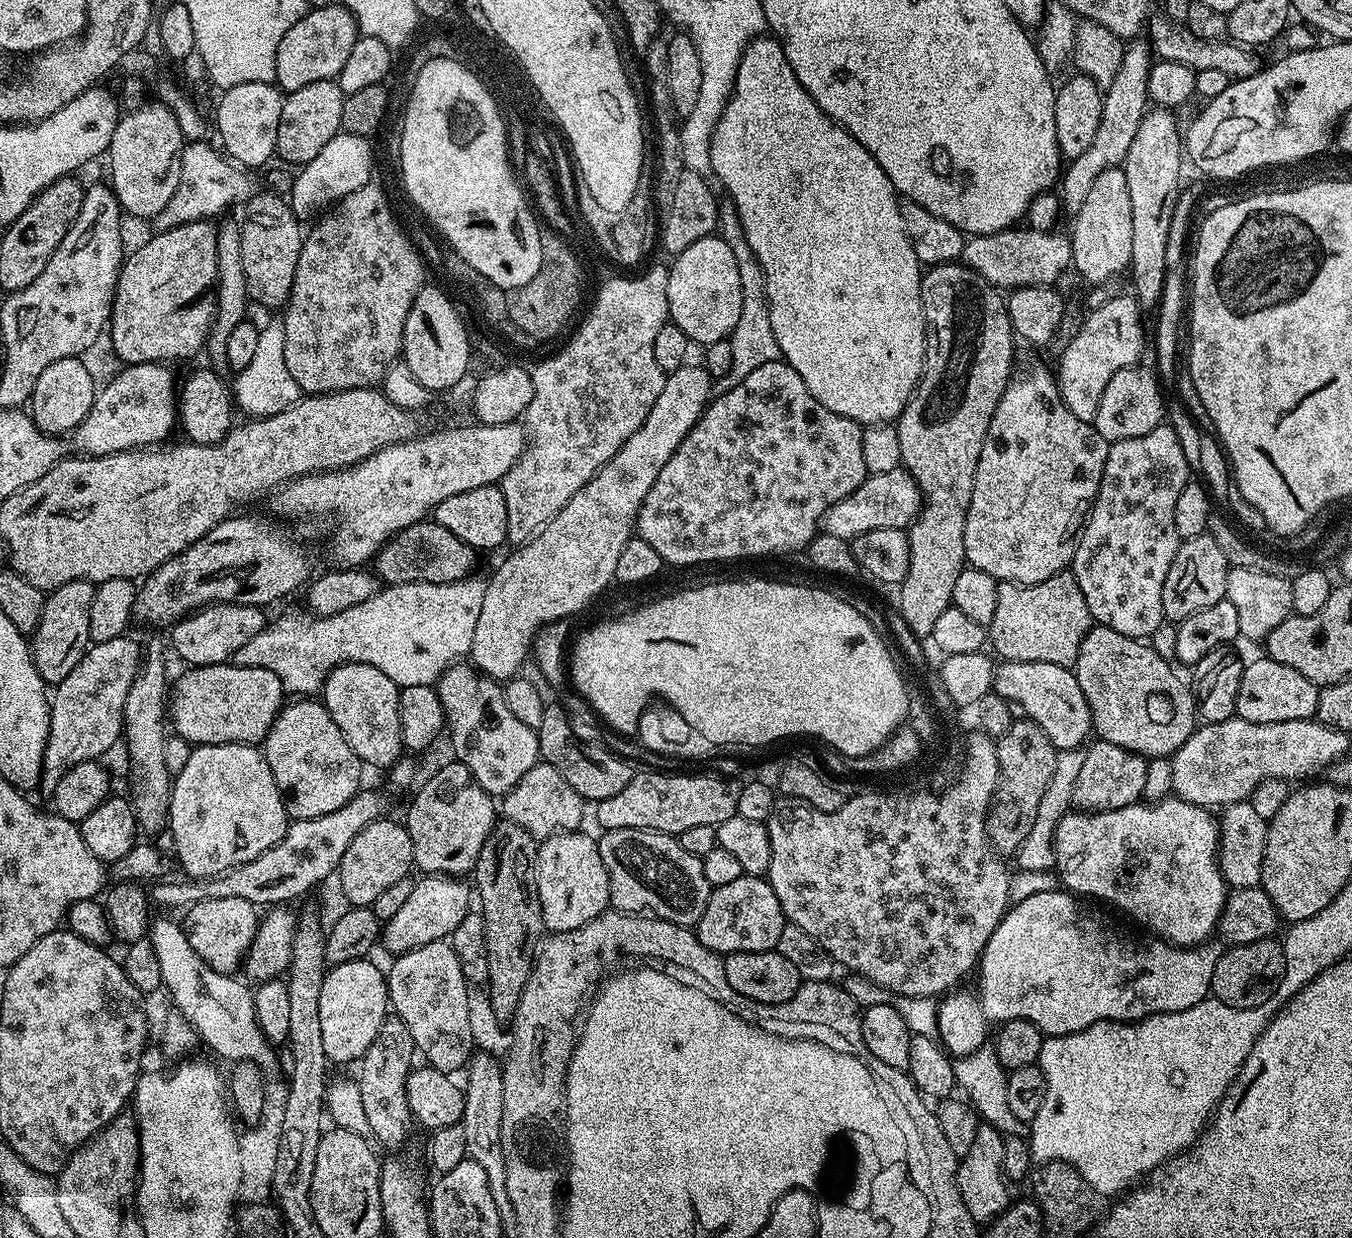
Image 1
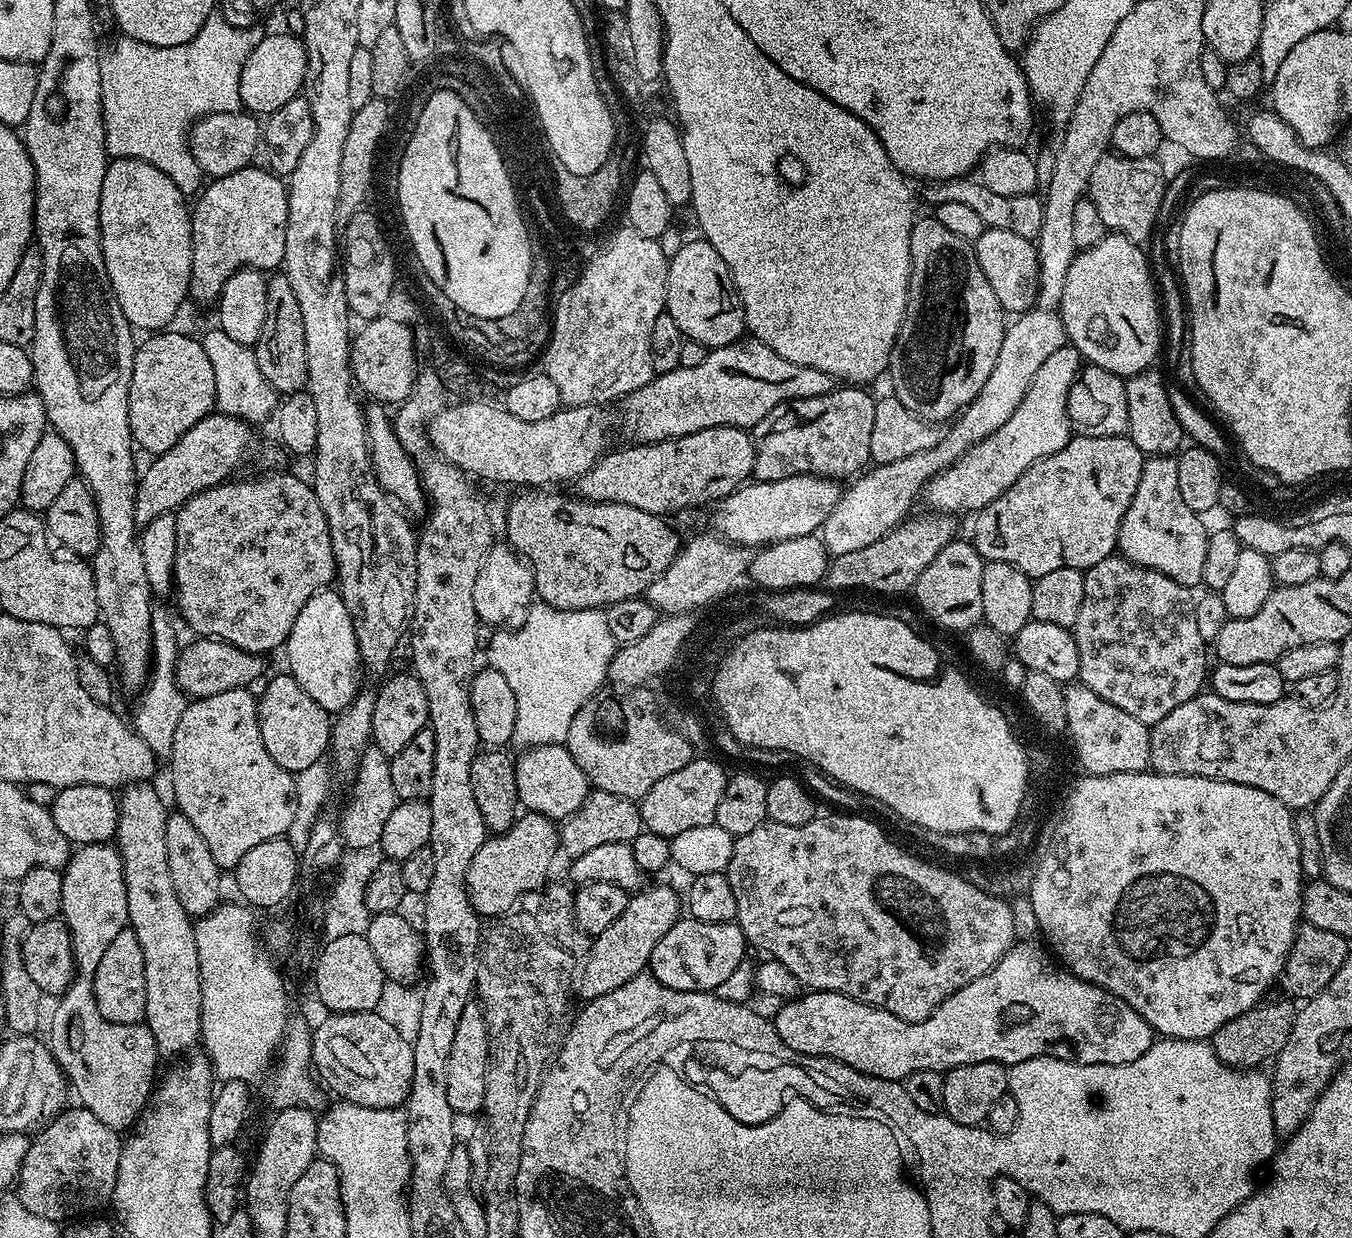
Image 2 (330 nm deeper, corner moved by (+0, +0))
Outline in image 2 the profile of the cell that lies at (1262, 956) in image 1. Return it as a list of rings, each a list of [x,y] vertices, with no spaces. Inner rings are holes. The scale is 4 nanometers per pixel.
[[[1269,999],[1267,1002],[1257,1004],[1255,1008],[1230,1018],[1226,1026],[1222,1026],[1210,1037],[1212,1049],[1223,1064],[1241,1070],[1256,1070],[1264,1066],[1264,1063],[1267,1065],[1275,1061],[1282,1046],[1286,1046],[1286,1038],[1290,1038],[1290,1030],[1294,1030],[1298,1011],[1297,1005],[1291,999],[1283,999],[1272,1001]]]

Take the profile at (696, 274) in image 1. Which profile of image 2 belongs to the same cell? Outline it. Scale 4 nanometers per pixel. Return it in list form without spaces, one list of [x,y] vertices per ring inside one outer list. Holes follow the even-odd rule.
[[[703,238],[685,239],[683,246],[668,261],[668,277],[666,278],[666,294],[664,306],[666,314],[678,322],[685,337],[707,344],[709,349],[721,348],[727,344],[735,344],[745,335],[746,325],[744,311],[736,293],[730,270],[726,262],[722,262],[722,254],[710,246],[710,242]]]

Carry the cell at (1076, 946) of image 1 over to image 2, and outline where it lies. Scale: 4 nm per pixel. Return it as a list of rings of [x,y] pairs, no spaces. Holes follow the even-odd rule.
[[[1036,942],[1013,943],[1012,949],[989,972],[982,974],[982,978],[962,986],[962,990],[958,990],[950,998],[946,998],[946,1002],[942,1002],[936,1007],[934,1014],[930,1014],[930,1018],[913,1024],[890,1014],[886,1010],[858,1002],[846,994],[808,990],[795,998],[789,999],[787,1002],[781,1003],[784,1005],[777,1010],[776,1016],[774,1015],[776,1033],[778,1038],[782,1038],[782,1042],[786,1042],[786,1046],[790,1046],[790,1050],[794,1050],[798,1054],[834,1058],[835,1060],[841,1060],[846,1066],[854,1066],[854,1070],[858,1070],[867,1076],[877,1076],[878,1078],[901,1082],[918,1070],[934,1070],[935,1072],[945,1073],[950,1068],[966,1066],[974,1062],[998,1062],[1005,1066],[1013,1066],[1012,1064],[1022,1066],[1026,1061],[1039,1056],[1055,1056],[1058,1060],[1071,1060],[1074,1064],[1125,1064],[1126,1062],[1134,1062],[1134,1058],[1142,1058],[1142,1054],[1146,1054],[1146,1050],[1150,1050],[1150,1046],[1154,1042],[1153,1030],[1142,1018],[1142,1014],[1138,1014],[1138,1010],[1134,1010],[1126,1002],[1122,1002],[1122,998],[1118,998],[1114,994],[1110,994],[1106,990],[1078,978],[1073,972],[1069,972],[1067,968],[1057,963],[1047,951],[1045,952],[1036,945]]]

